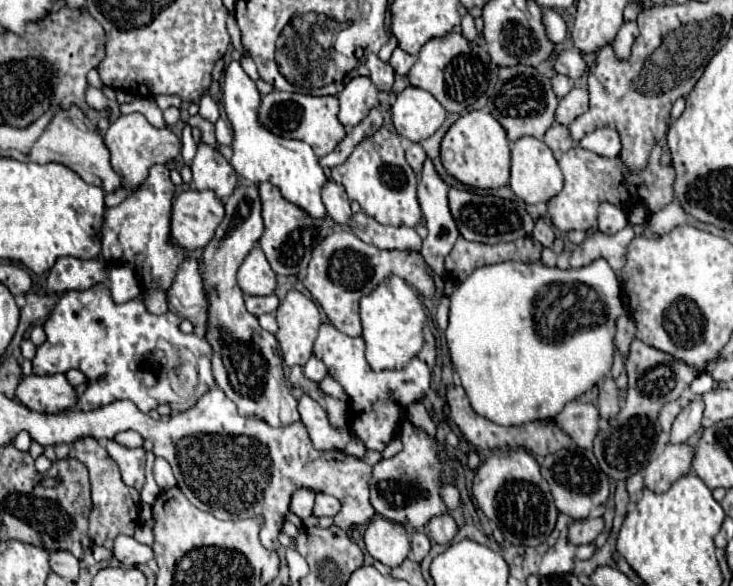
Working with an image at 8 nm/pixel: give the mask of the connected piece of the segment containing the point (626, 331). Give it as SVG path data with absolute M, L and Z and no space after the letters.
M631 316L619 318L619 322L617 322L615 344L617 344L617 350L619 350L621 358L623 358L623 362L627 360L627 350L629 350L633 338L635 338L635 330L637 330L637 328L635 328L635 320L633 320Z

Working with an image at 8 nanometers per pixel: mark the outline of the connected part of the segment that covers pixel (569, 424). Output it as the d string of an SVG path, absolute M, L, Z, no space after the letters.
M573 400L559 412L555 422L579 448L591 448L599 432L599 410L593 404Z

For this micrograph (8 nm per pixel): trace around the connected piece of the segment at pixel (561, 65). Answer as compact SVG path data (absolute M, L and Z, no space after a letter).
M563 50L557 58L555 58L555 70L559 74L571 76L571 78L579 78L585 72L585 62L581 58L579 50Z

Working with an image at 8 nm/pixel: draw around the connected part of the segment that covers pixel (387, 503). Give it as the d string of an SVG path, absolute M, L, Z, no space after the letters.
M403 422L399 438L403 450L387 460L381 460L373 466L371 478L371 504L383 518L399 522L403 526L423 528L433 516L447 512L447 506L439 496L439 480L453 484L453 464L437 456L437 440L427 432L415 430L411 422Z

